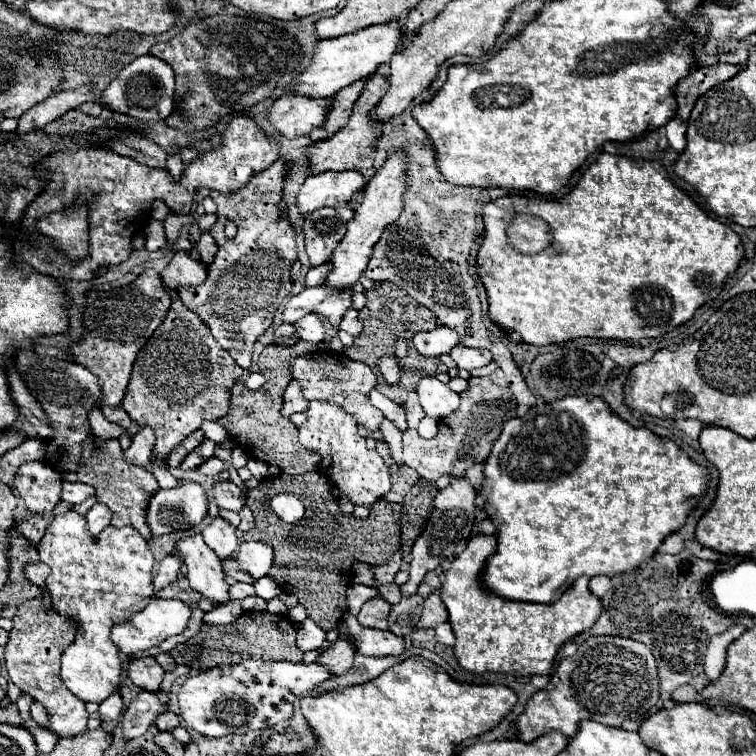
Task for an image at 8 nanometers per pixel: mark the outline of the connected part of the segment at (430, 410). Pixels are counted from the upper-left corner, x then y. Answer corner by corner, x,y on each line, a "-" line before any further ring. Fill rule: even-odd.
423,377
417,387
417,395
425,413
433,419
445,419
459,407
459,395
441,383
437,377

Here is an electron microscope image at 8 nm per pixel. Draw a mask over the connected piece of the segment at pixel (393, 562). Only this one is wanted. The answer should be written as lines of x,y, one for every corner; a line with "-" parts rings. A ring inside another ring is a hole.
397,553
393,559
389,559
389,563
373,567
375,581
377,581
377,583
391,583
393,577
395,577
395,573
399,571
399,567
401,567
401,555

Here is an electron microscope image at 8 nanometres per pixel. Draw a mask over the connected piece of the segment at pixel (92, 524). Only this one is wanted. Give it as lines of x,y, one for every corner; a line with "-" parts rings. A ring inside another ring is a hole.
95,503
91,511
85,515
87,529
91,535
99,535
111,523
111,511
103,503

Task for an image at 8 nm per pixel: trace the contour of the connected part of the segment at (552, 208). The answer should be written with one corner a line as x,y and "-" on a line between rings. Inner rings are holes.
603,153
583,173
577,187
559,201
507,195
487,207
493,211
483,215
485,233
477,255
477,271
487,291
489,317
501,329
517,333
521,341
537,347
577,337
619,341
661,337
687,323
703,303
717,297
743,259
739,235
729,225
707,215
681,191
659,161
-
515,213
529,213
543,219
553,233
551,247
537,255
523,255
507,247
505,227

